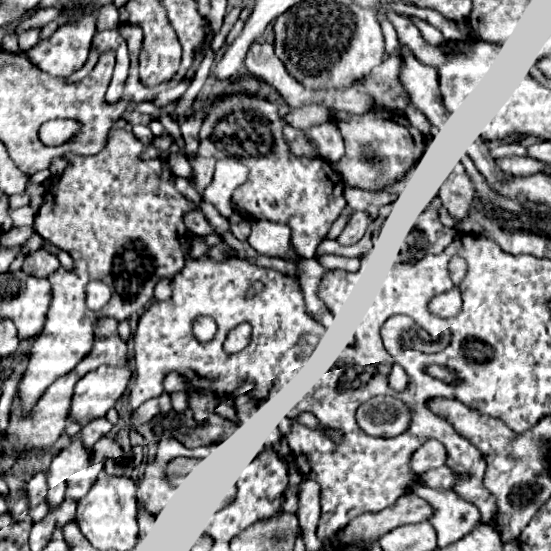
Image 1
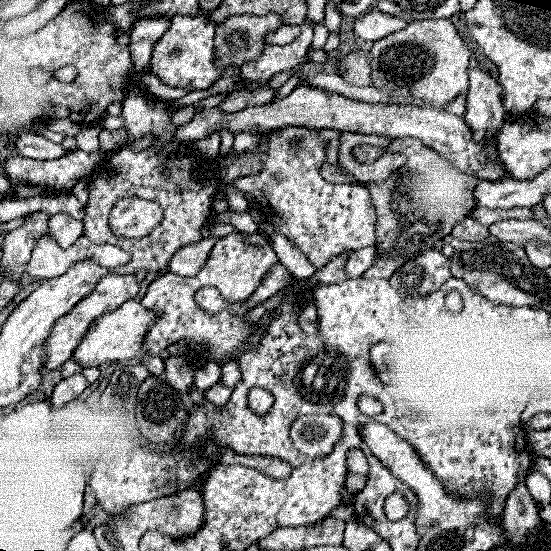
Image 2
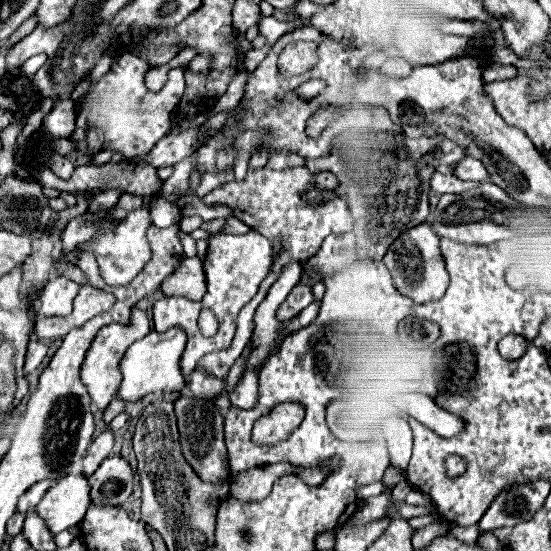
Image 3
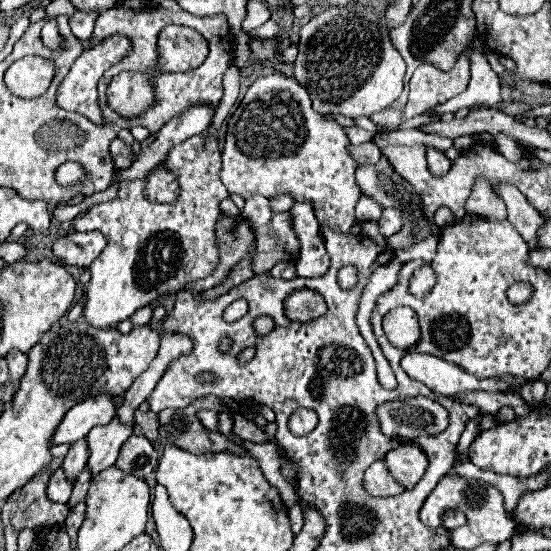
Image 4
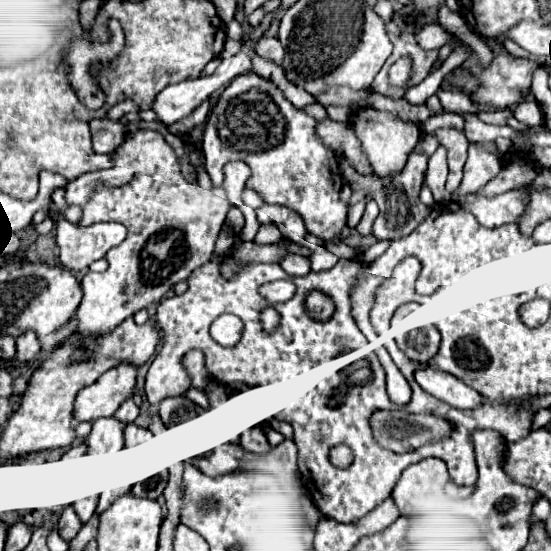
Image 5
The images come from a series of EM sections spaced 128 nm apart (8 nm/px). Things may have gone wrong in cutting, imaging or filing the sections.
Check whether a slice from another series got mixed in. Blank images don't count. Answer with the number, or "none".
none

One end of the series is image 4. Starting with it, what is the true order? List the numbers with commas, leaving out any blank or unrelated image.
4, 5, 1, 2, 3

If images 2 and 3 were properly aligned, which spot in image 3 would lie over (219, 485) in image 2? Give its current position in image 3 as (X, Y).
(277, 493)

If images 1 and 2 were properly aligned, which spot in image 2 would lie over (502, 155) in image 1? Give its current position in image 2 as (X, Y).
(526, 205)

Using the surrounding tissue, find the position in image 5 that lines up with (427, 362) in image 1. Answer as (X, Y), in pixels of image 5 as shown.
(423, 371)

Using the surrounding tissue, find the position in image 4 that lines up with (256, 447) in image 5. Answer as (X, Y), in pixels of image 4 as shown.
(239, 431)

